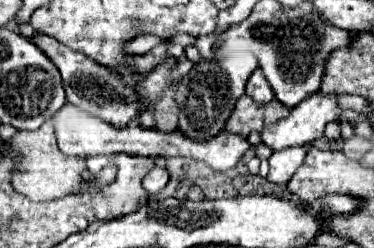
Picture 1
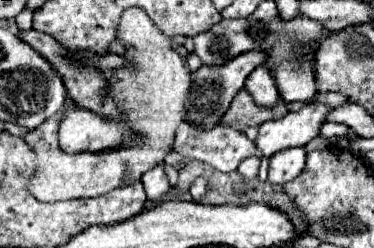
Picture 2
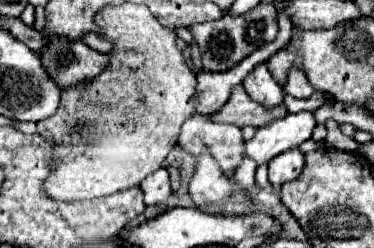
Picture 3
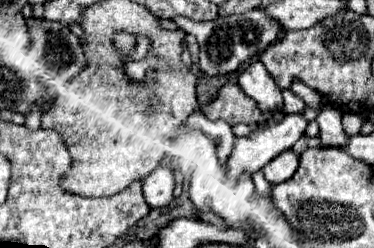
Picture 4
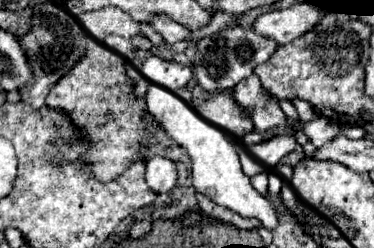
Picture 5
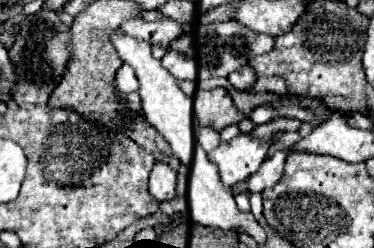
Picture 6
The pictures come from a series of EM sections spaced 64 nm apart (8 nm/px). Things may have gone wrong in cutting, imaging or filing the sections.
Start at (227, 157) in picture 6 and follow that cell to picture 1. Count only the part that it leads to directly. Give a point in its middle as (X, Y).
(307, 122)

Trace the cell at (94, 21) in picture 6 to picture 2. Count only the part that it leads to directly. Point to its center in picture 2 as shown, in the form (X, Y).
(151, 91)

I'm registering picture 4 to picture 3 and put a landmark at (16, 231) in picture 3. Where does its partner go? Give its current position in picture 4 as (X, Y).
(19, 233)

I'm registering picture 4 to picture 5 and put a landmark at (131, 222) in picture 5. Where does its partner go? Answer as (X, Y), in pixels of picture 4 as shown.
(126, 235)

